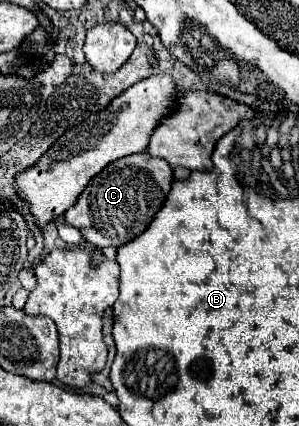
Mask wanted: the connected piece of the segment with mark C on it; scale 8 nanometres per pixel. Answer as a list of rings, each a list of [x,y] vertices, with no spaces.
[[[147,153],[121,157],[109,163],[99,175],[89,181],[77,203],[67,209],[65,223],[77,227],[83,237],[95,247],[117,249],[147,229],[155,213],[161,209],[167,193],[171,191],[171,181],[173,171],[163,159],[151,157]]]

